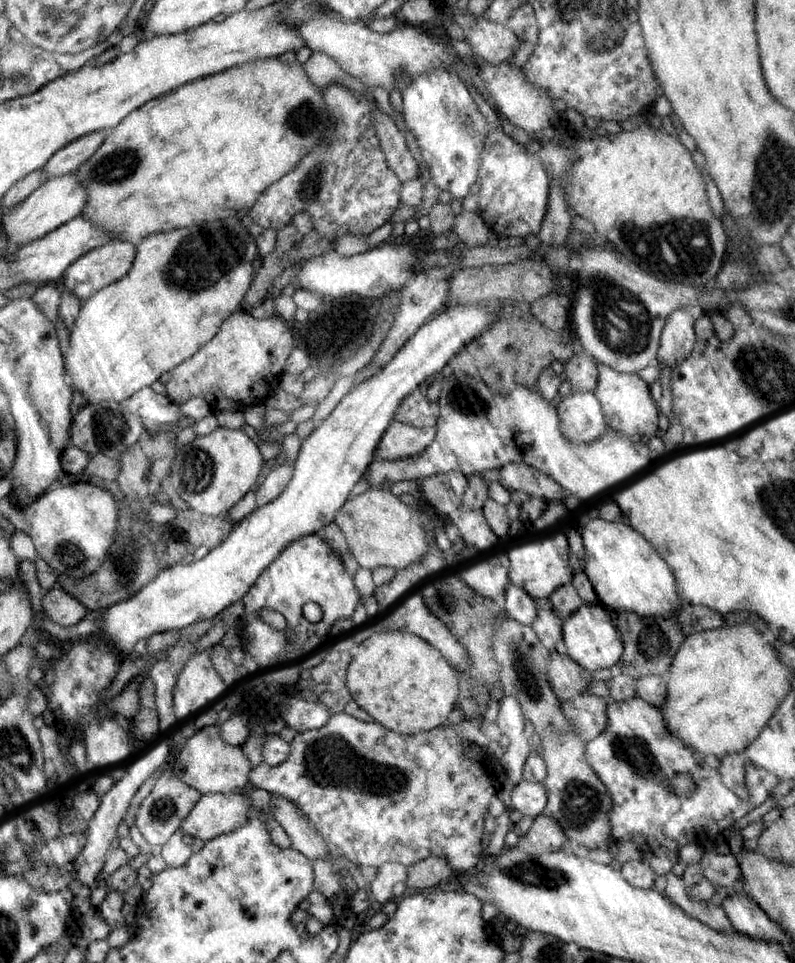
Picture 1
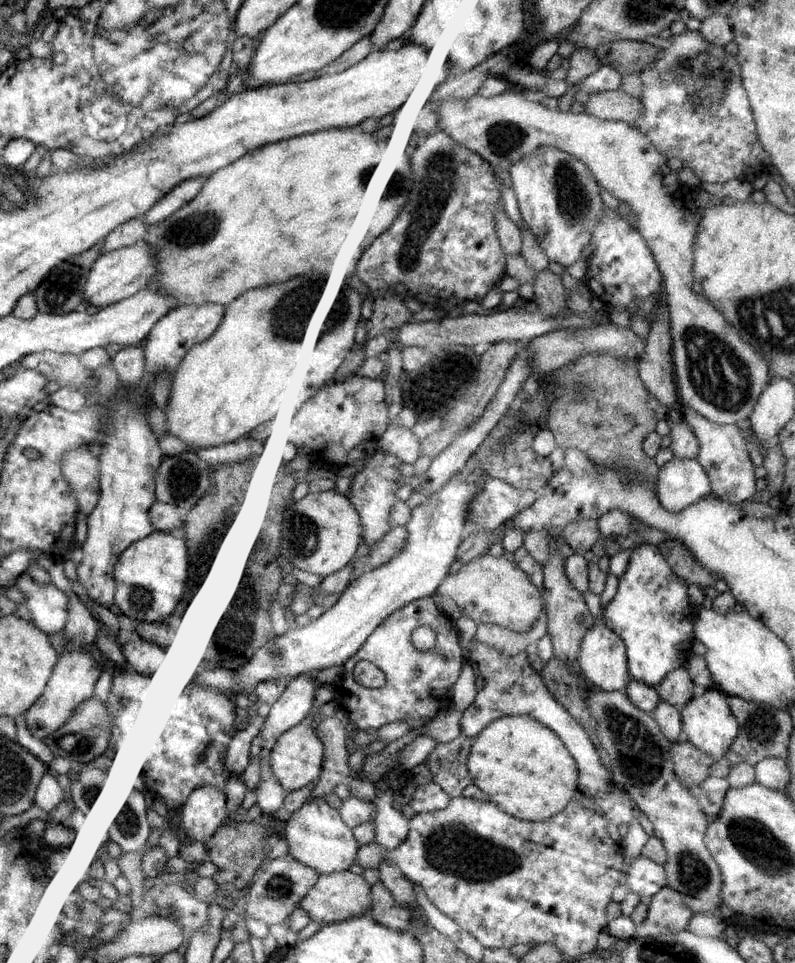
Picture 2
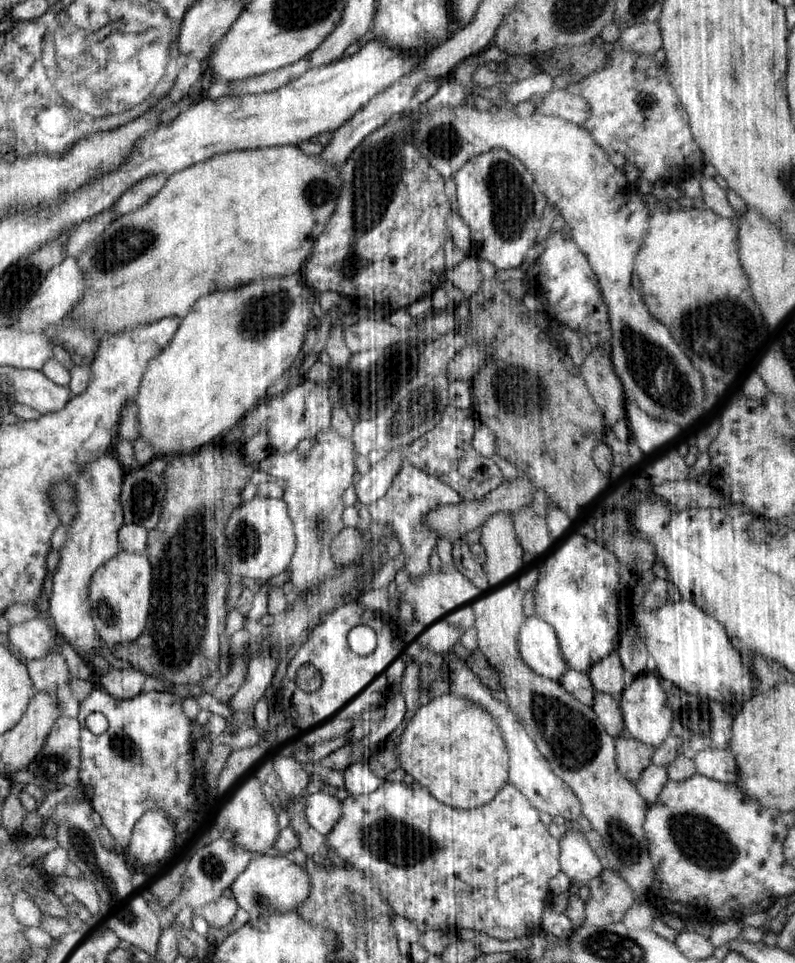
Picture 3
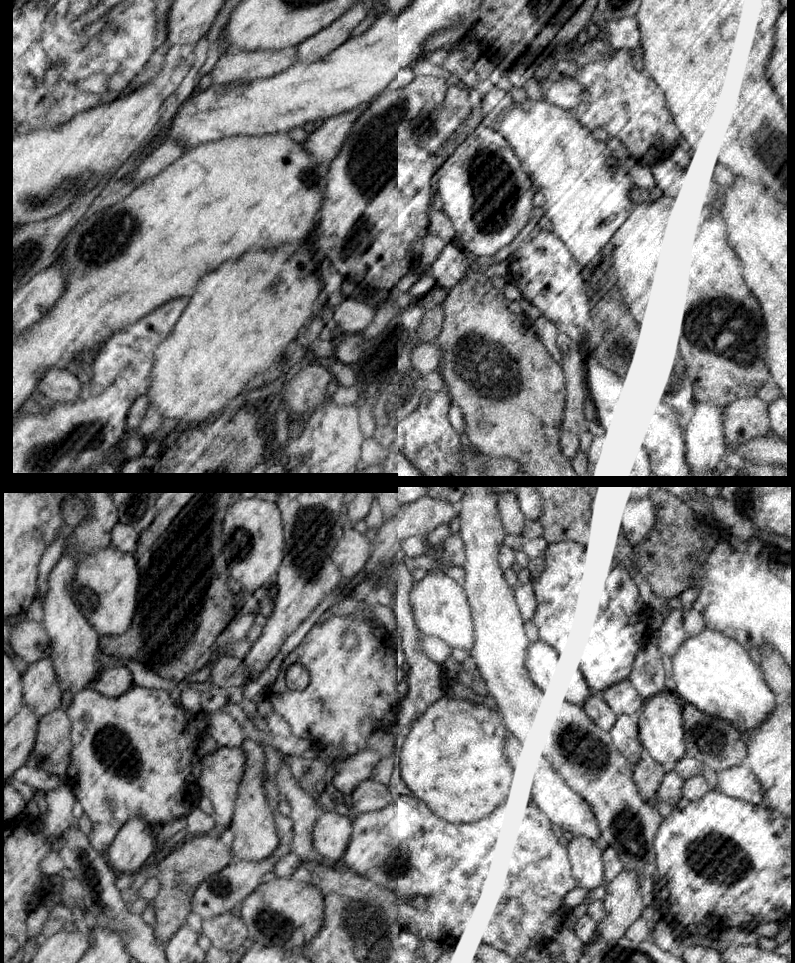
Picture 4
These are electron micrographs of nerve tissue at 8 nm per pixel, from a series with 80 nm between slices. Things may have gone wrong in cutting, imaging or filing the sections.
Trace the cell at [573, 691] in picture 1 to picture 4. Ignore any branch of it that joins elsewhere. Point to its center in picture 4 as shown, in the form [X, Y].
[648, 773]

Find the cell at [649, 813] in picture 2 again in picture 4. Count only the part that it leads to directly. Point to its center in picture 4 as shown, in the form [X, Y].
[583, 755]

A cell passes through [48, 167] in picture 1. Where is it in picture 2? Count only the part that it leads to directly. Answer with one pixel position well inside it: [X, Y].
[179, 198]

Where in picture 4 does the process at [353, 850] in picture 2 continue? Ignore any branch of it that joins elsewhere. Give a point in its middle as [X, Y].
[256, 838]

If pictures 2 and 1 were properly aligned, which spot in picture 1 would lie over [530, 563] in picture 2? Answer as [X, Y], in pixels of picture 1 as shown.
[428, 506]

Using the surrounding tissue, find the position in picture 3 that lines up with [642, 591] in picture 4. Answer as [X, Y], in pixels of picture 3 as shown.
[624, 567]

